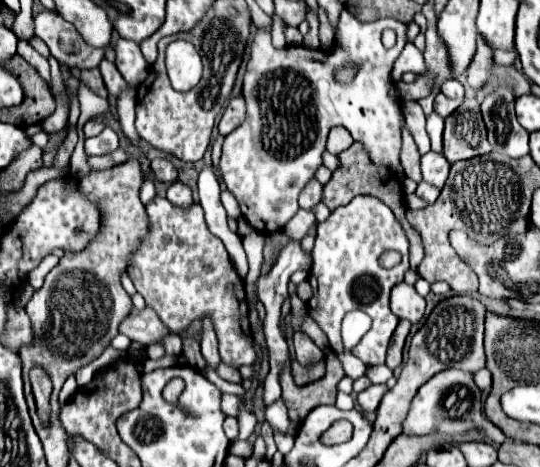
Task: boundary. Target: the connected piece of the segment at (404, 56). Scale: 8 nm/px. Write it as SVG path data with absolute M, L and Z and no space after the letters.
M408 43L404 47L404 51L400 53L400 59L394 63L394 69L392 69L394 81L400 81L406 71L412 71L412 73L418 73L418 75L426 73L424 57L422 57L422 53L412 43Z

